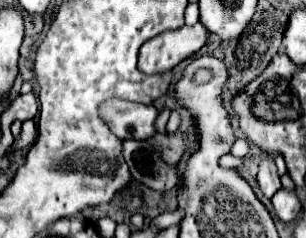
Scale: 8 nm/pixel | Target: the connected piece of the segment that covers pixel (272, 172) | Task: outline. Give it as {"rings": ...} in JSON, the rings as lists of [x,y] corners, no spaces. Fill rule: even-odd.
{"rings":[[[270,156],[262,158],[258,164],[258,184],[260,184],[260,190],[266,198],[272,198],[274,192],[278,192],[278,188],[282,188],[276,164]]]}

